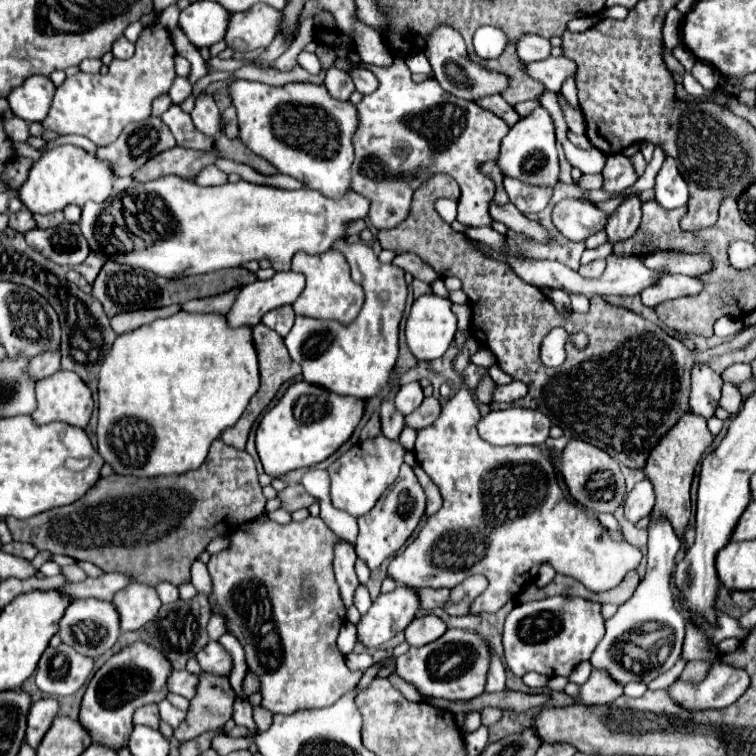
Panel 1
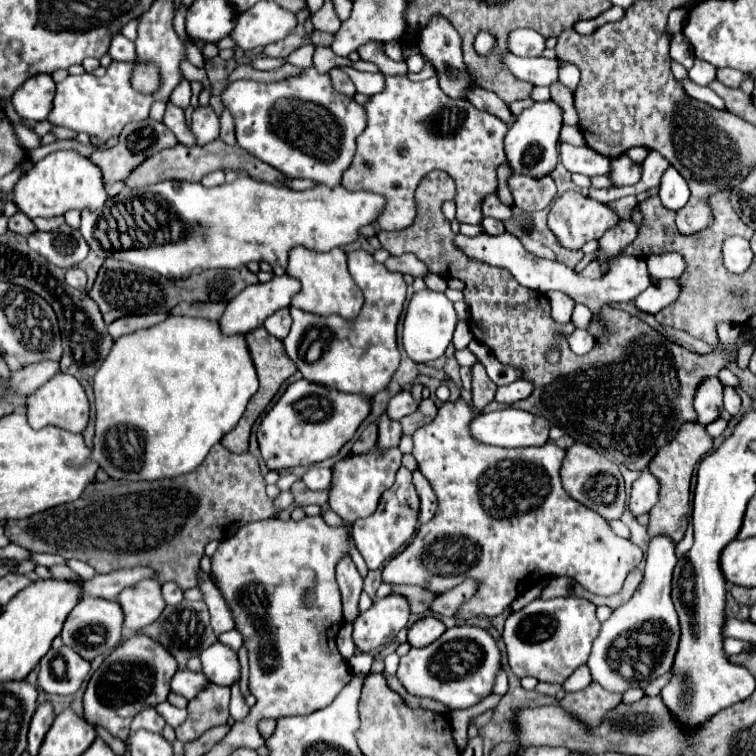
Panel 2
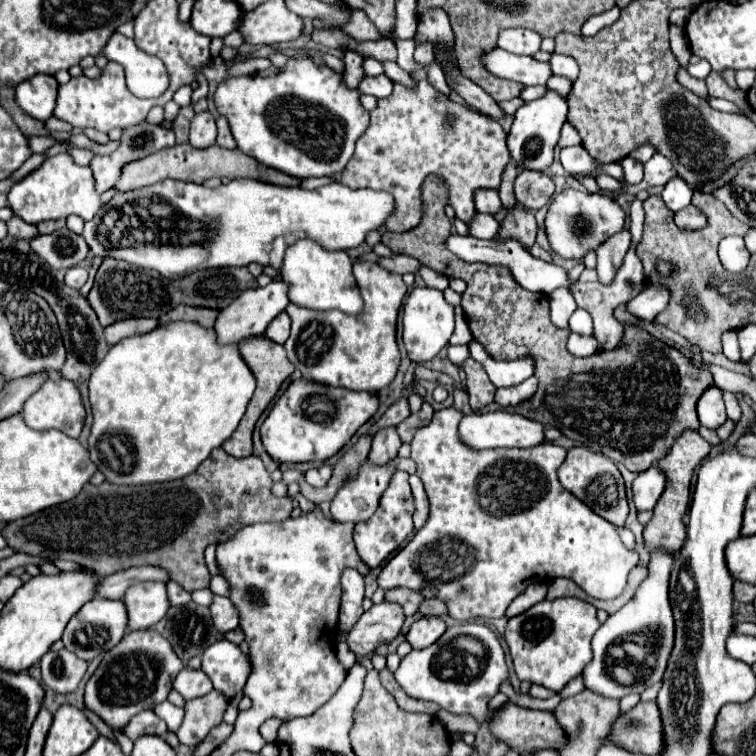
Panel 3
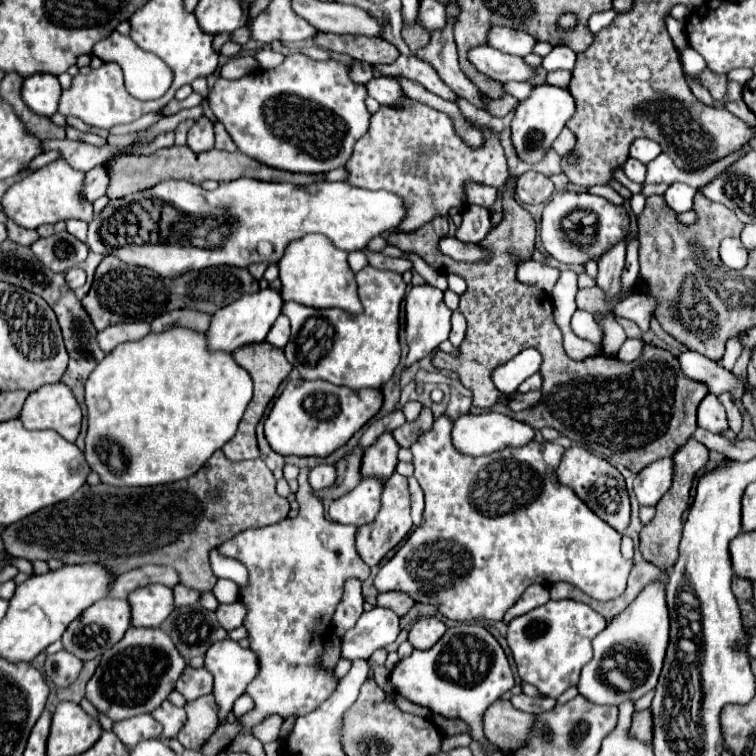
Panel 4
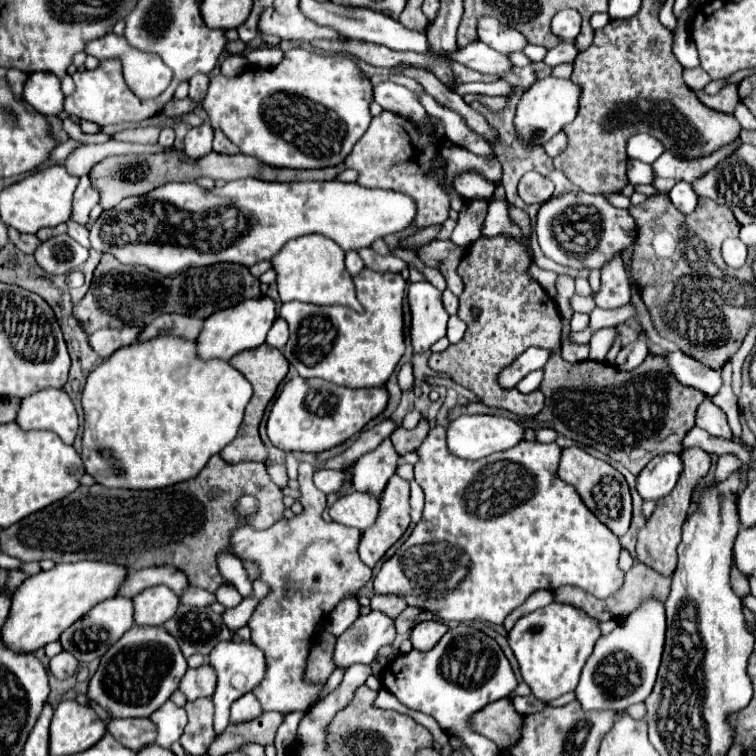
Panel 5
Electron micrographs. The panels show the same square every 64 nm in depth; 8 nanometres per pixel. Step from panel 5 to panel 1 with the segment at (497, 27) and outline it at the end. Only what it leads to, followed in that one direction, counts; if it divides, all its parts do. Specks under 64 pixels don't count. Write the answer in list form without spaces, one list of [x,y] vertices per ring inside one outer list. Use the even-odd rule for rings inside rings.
[[[524,34],[516,42],[516,52],[518,52],[520,60],[524,60],[524,62],[544,60],[550,56],[550,50],[552,50],[550,42],[536,34]]]

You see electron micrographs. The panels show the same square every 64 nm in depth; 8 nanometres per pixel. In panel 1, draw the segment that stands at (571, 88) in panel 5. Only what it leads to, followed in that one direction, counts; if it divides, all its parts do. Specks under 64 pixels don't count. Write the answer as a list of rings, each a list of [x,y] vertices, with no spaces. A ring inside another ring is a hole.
[[[538,106],[528,116],[518,120],[516,126],[510,128],[510,132],[502,140],[498,166],[502,168],[504,176],[512,176],[522,182],[530,182],[538,186],[556,186],[558,182],[556,134],[554,134],[554,122],[544,106]]]

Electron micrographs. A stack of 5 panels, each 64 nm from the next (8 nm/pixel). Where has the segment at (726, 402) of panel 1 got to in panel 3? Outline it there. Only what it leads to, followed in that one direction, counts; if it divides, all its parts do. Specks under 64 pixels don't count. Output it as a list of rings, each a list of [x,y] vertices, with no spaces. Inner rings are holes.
[[[724,392],[724,402],[726,402],[726,414],[728,414],[728,418],[734,424],[738,424],[738,420],[740,420],[740,406],[738,406],[736,396],[730,394],[730,392]]]

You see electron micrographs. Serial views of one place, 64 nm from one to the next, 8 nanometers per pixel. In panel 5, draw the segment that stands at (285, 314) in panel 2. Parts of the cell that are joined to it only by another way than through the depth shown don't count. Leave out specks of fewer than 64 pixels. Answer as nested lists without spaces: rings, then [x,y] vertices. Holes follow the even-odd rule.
[[[278,318],[278,320],[274,322],[274,326],[270,328],[270,332],[268,332],[266,344],[282,350],[286,342],[288,342],[288,324],[286,324],[282,318]]]

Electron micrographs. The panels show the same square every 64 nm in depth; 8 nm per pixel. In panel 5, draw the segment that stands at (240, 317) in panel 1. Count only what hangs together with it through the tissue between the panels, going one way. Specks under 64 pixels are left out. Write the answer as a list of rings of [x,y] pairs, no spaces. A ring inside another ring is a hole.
[[[256,298],[256,300],[244,300],[234,308],[220,310],[214,316],[204,320],[204,328],[200,330],[200,336],[196,338],[196,354],[200,360],[230,360],[234,354],[248,350],[248,348],[258,348],[264,344],[266,334],[276,318],[274,310],[274,300],[272,298]]]

